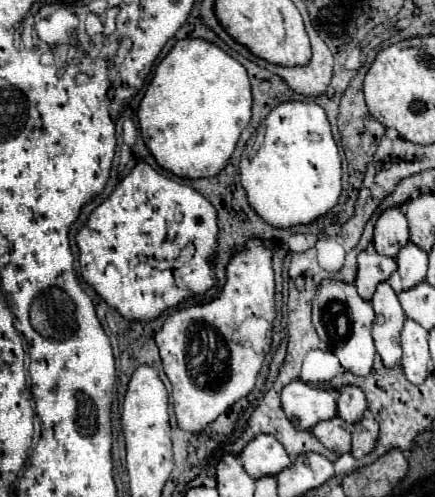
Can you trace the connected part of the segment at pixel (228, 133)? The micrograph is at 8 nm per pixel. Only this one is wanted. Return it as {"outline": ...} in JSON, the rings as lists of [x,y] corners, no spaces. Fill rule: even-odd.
{"outline":[[[181,39],[157,65],[147,93],[139,103],[137,119],[143,141],[159,167],[171,171],[177,177],[215,177],[227,165],[241,131],[251,119],[251,85],[247,71],[239,61],[209,41]]]}

